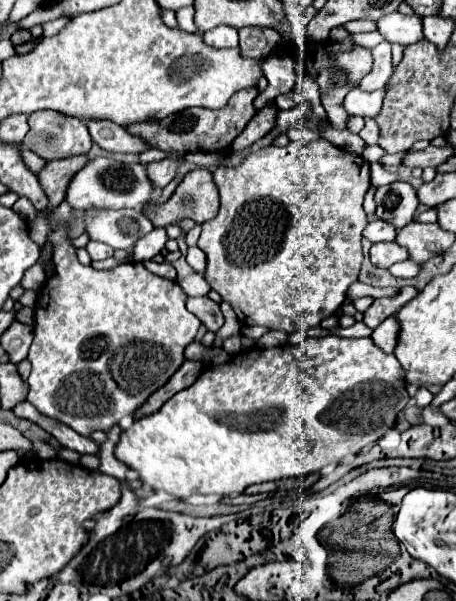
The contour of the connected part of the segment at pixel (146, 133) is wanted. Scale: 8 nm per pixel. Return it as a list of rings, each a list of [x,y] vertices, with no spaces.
[[[258,87],[242,89],[232,95],[226,107],[222,109],[206,109],[206,107],[190,107],[180,113],[174,113],[160,121],[144,121],[142,125],[128,125],[128,133],[144,137],[152,141],[158,149],[164,151],[180,151],[180,153],[224,153],[232,145],[232,141],[242,133],[246,123],[254,117],[254,99],[258,95]]]

